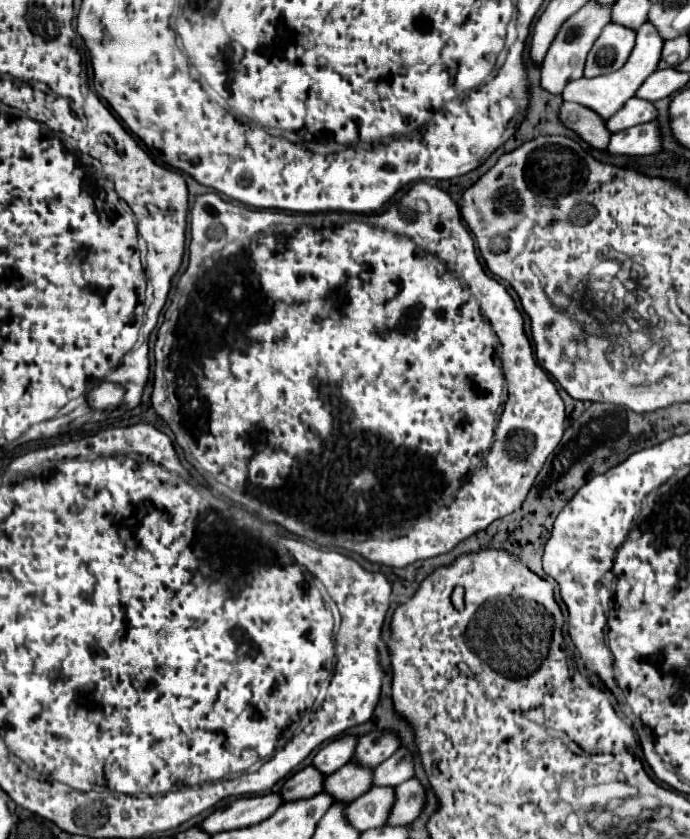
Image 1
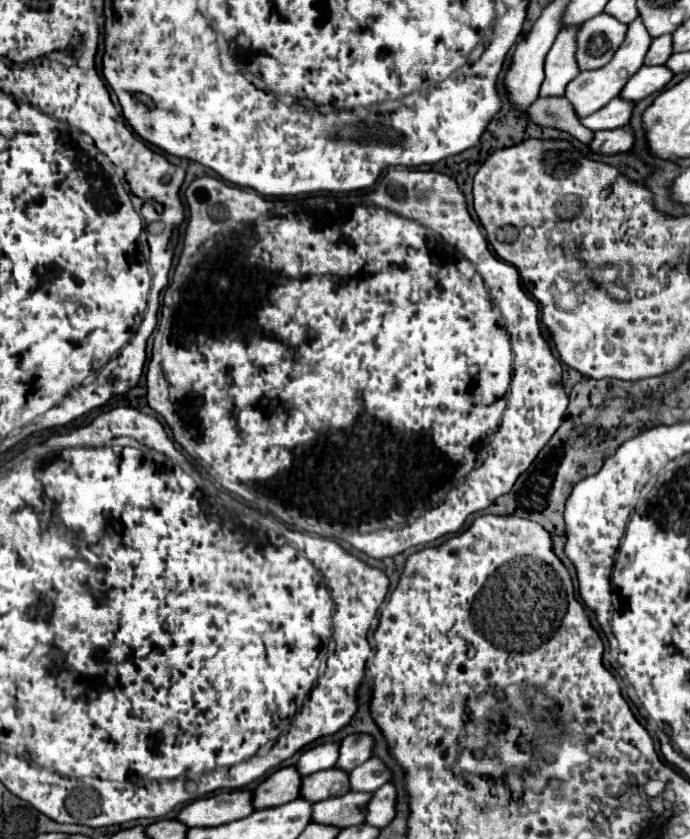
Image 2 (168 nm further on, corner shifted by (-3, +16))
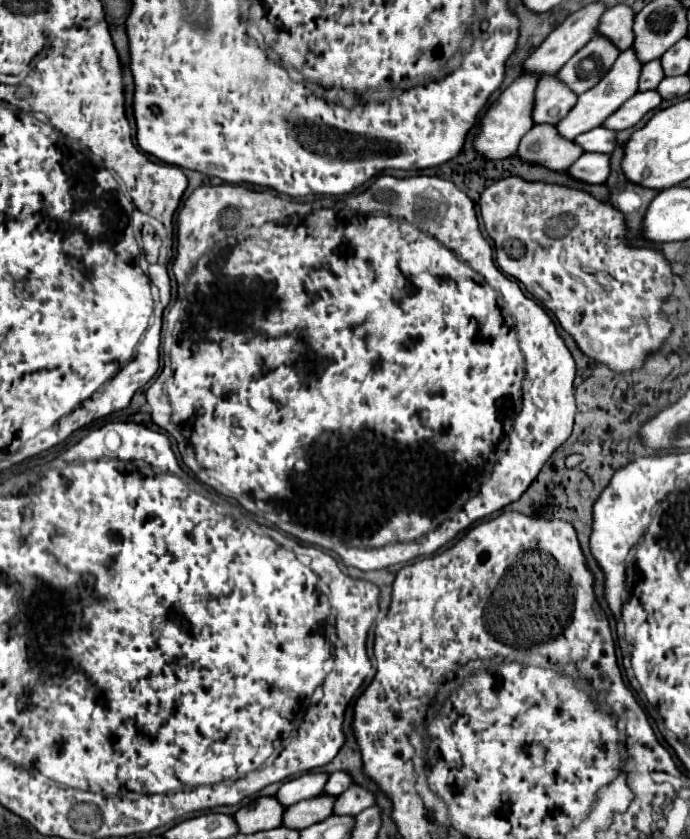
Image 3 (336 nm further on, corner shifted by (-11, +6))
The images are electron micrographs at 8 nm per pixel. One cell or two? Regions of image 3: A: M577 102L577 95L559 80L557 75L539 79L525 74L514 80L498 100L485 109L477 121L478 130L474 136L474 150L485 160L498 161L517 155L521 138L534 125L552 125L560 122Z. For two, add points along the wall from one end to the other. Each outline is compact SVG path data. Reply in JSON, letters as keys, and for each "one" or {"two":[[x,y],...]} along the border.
{"A":{"two":[[539,79],[534,90],[531,108],[531,121],[534,124]]}}

